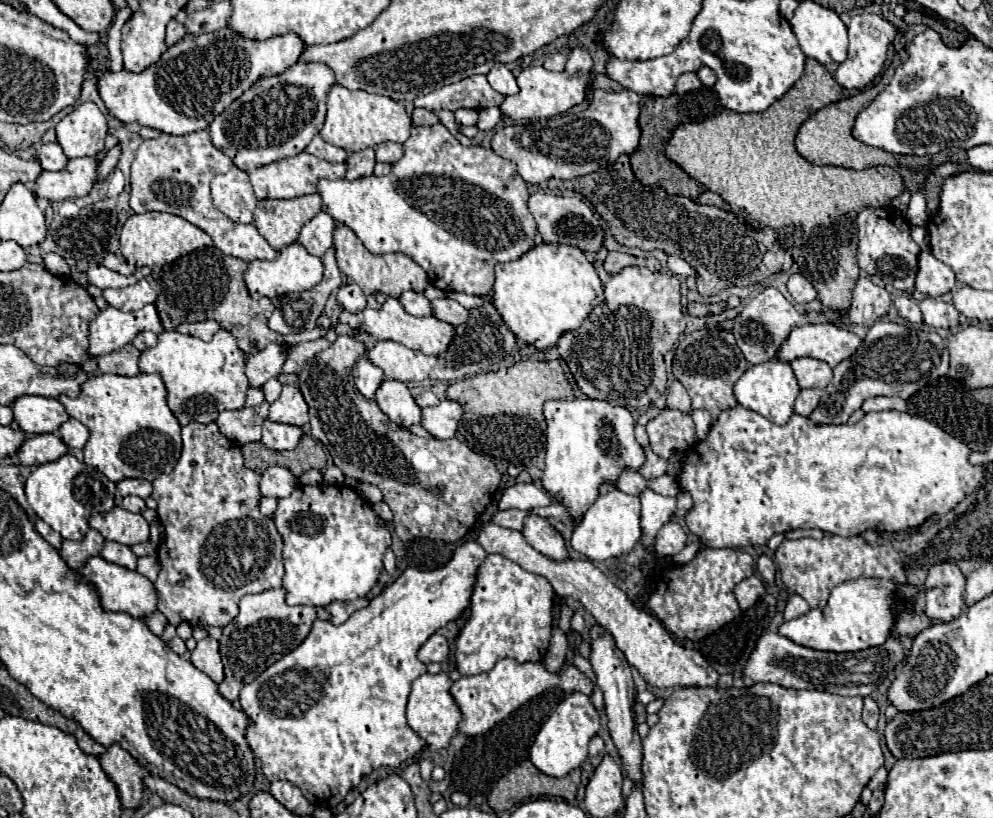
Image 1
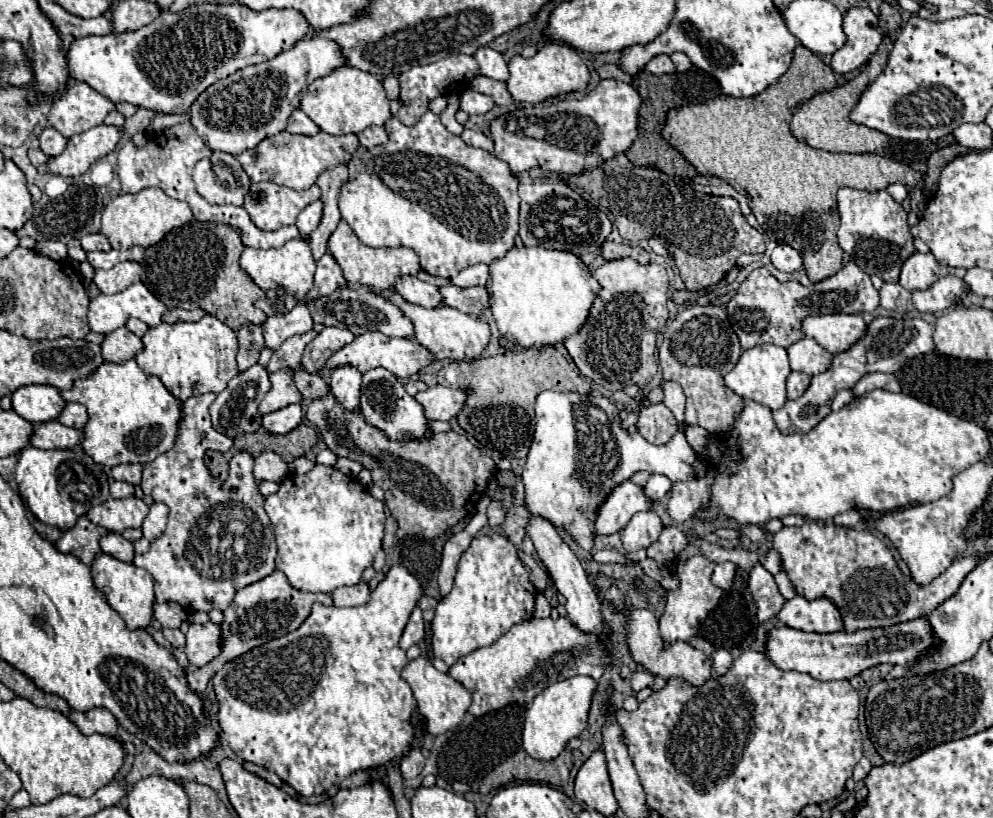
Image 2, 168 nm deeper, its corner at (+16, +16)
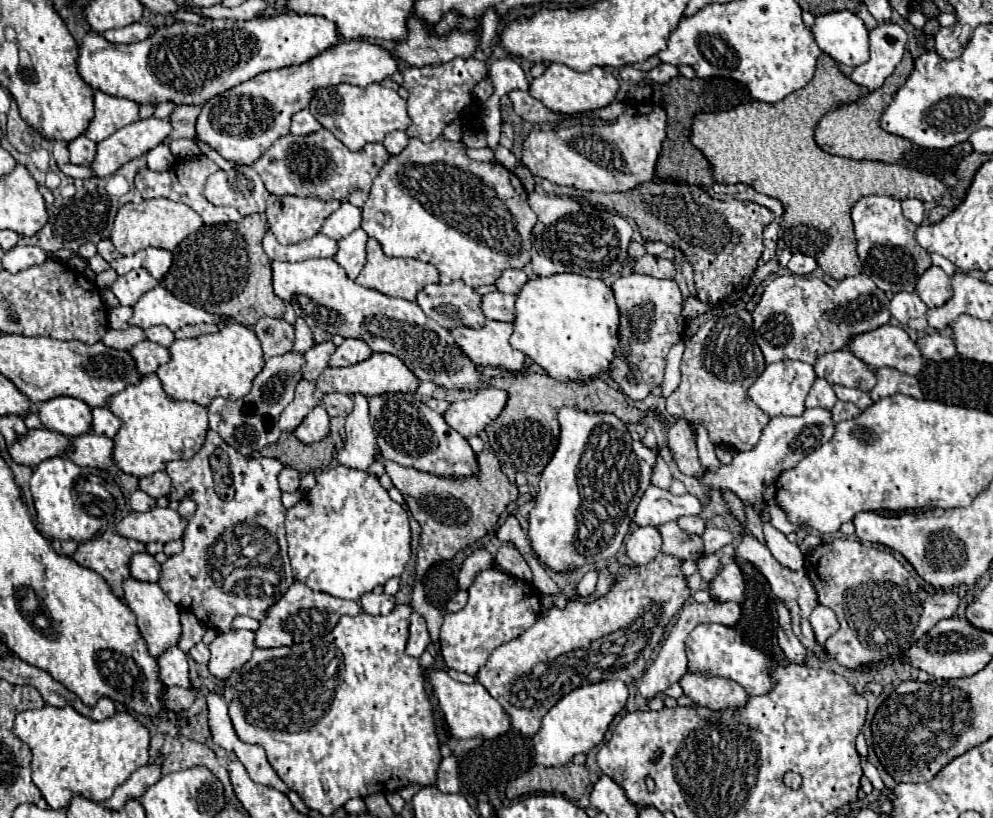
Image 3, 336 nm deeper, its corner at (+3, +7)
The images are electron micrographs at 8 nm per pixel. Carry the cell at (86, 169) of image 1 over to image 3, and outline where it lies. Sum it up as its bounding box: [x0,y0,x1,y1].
[91,117,173,177]

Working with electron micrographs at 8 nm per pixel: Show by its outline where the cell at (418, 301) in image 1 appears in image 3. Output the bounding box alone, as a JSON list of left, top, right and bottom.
[417,281,487,329]

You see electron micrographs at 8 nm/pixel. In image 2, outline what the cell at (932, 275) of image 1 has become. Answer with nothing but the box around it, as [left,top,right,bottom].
[900,252,940,290]

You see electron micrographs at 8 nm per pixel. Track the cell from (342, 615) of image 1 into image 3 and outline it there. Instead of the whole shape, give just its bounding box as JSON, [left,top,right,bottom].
[361,593,396,615]

